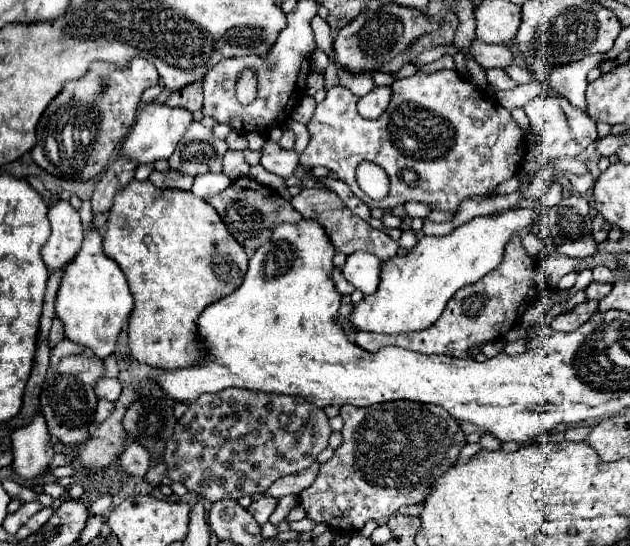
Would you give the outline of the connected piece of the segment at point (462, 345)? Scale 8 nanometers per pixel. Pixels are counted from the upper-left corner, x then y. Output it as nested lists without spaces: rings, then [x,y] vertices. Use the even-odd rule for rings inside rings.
[[[512,237],[506,243],[506,253],[502,257],[502,265],[494,269],[494,273],[482,277],[478,285],[470,285],[460,289],[446,305],[442,317],[420,333],[400,333],[400,335],[374,335],[374,333],[356,333],[354,343],[364,351],[376,353],[382,347],[398,345],[418,353],[436,353],[450,357],[470,357],[470,349],[480,347],[488,341],[502,339],[514,323],[520,319],[524,309],[530,303],[532,289],[536,285],[536,259],[526,253],[520,237]]]

